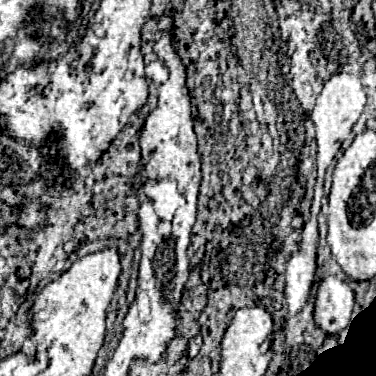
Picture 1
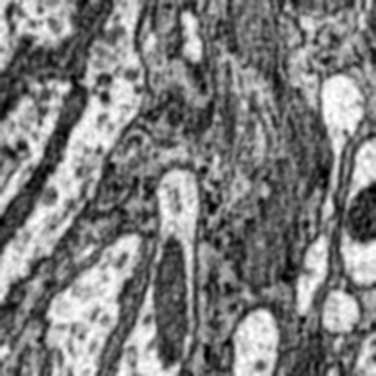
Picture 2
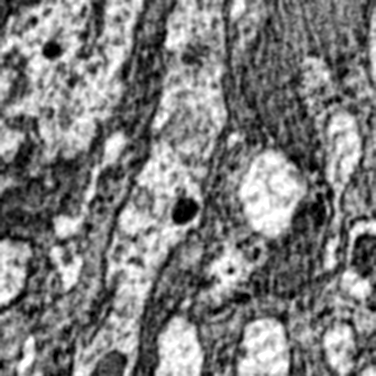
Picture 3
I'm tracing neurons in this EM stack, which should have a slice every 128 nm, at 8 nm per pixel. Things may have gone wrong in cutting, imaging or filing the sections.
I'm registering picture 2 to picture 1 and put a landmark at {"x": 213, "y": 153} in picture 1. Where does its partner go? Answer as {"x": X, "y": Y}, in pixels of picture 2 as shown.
{"x": 215, "y": 155}

